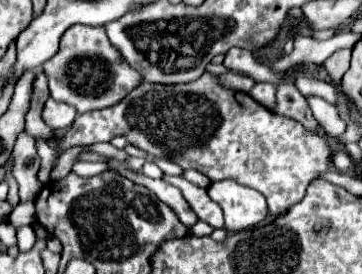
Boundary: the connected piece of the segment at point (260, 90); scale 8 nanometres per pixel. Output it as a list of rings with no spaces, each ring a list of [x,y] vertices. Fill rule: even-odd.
[[[256,83],[254,89],[250,91],[250,95],[268,109],[276,107],[276,85],[272,85],[272,83]]]

